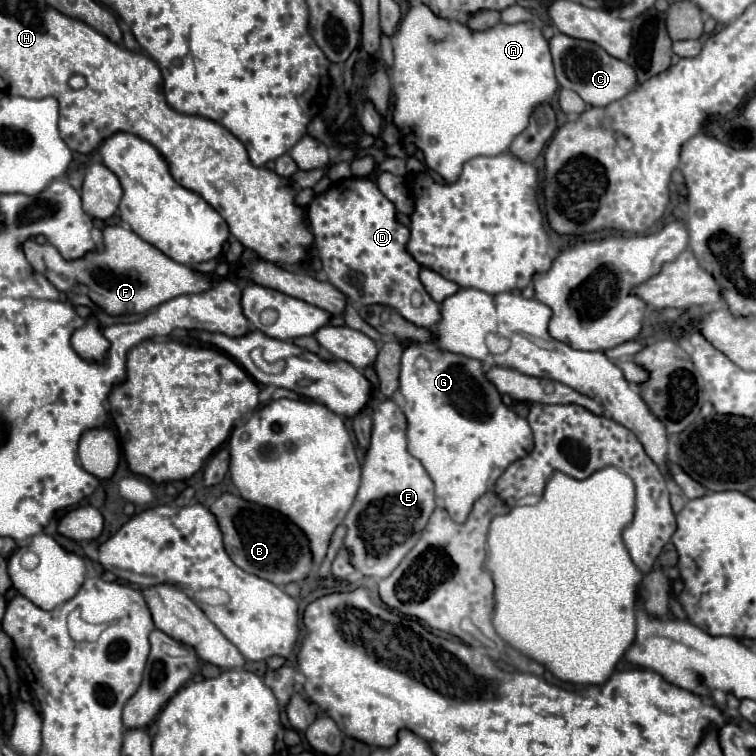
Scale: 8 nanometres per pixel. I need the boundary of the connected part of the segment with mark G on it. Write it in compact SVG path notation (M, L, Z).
M409 344L401 358L399 388L392 398L396 397L405 398L402 408L409 422L409 452L417 460L421 460L423 468L429 472L435 484L435 494L443 498L445 510L457 524L463 524L467 520L477 498L493 490L497 478L505 472L505 468L529 454L533 448L533 434L527 420L519 418L501 402L497 388L487 380L483 364L479 360L445 352L431 344Z

